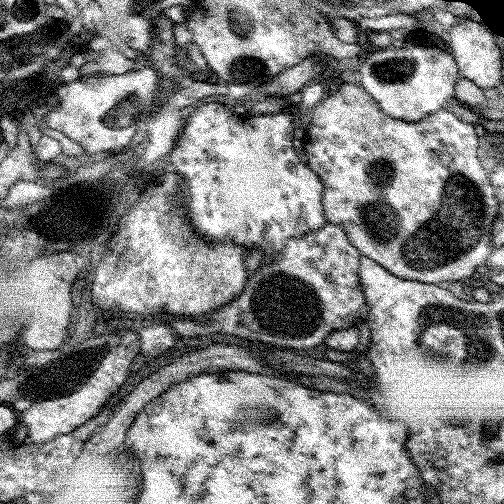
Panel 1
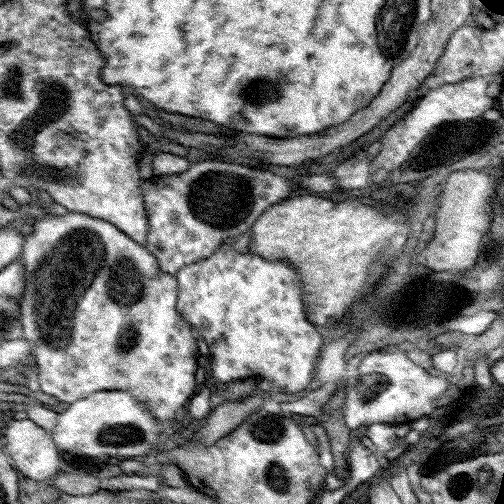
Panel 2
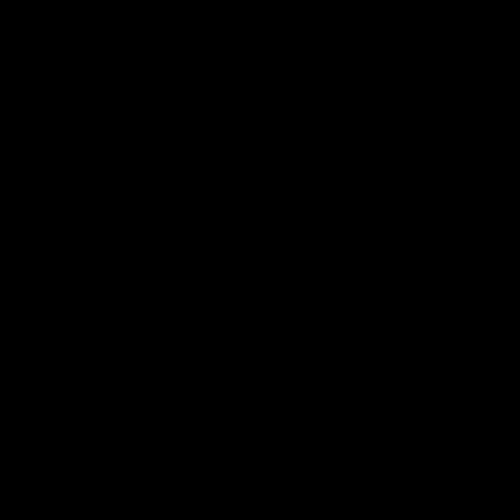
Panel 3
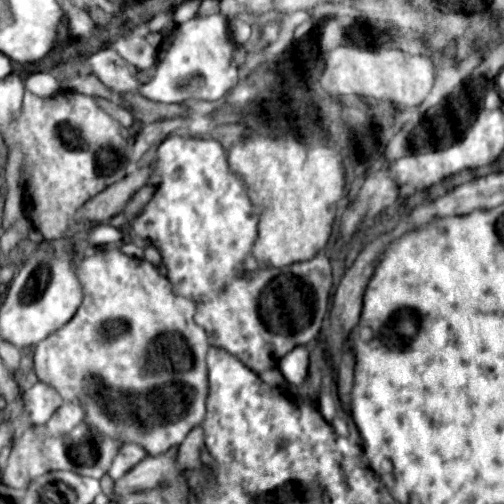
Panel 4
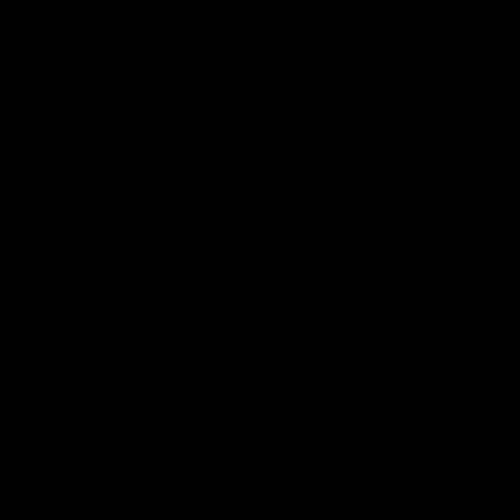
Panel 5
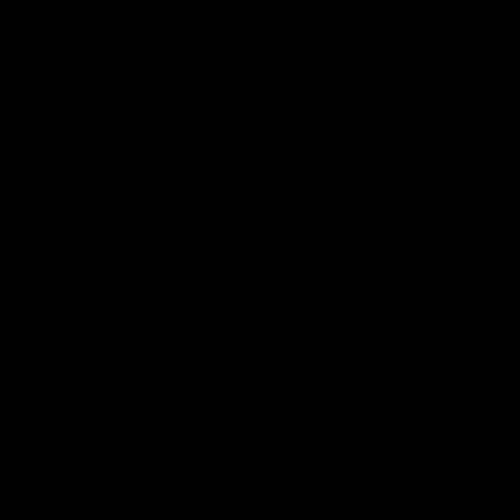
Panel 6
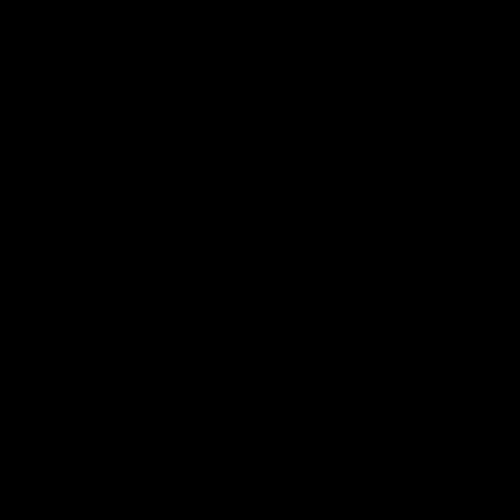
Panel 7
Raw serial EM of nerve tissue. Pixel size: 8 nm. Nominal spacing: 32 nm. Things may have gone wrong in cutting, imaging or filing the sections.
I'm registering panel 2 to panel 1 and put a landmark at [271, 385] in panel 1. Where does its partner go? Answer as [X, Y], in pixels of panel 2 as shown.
[247, 123]

